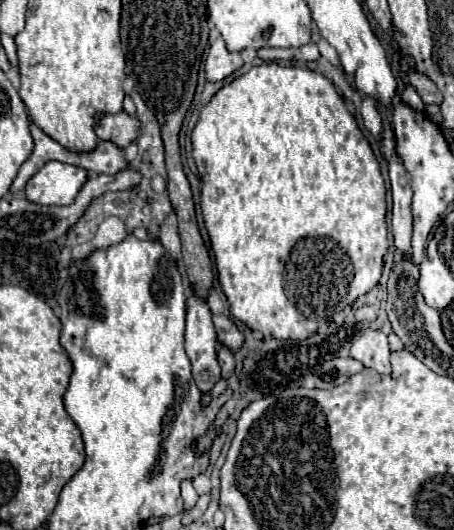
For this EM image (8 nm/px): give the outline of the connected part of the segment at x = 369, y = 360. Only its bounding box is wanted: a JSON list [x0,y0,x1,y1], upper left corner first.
[351,330,391,374]

